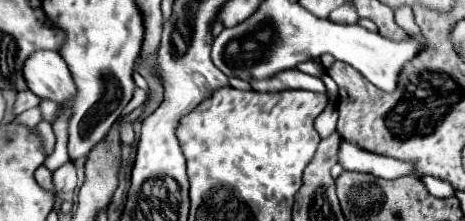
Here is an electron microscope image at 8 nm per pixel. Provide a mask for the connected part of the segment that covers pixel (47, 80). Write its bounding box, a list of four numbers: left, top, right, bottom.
[24,50,76,106]

